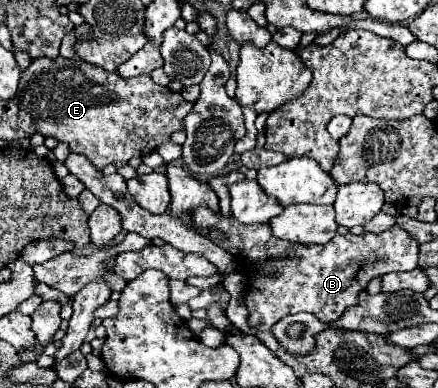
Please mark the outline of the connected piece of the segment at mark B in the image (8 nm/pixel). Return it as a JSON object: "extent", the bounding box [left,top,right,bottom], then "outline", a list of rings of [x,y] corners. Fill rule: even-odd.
{"extent":[194,207,418,329],"outline":[[[206,207],[194,211],[194,221],[198,229],[214,227],[226,233],[226,241],[216,243],[238,257],[240,269],[248,279],[248,321],[250,325],[264,329],[272,329],[276,321],[298,311],[314,313],[322,323],[330,323],[338,319],[348,305],[352,305],[352,297],[358,297],[372,277],[390,271],[410,271],[418,261],[418,243],[396,225],[384,233],[336,235],[324,245],[296,245],[276,239],[270,233],[268,223],[244,225],[234,217],[228,221],[222,215],[210,213]],[[258,271],[274,271],[276,275],[264,279]]]}

